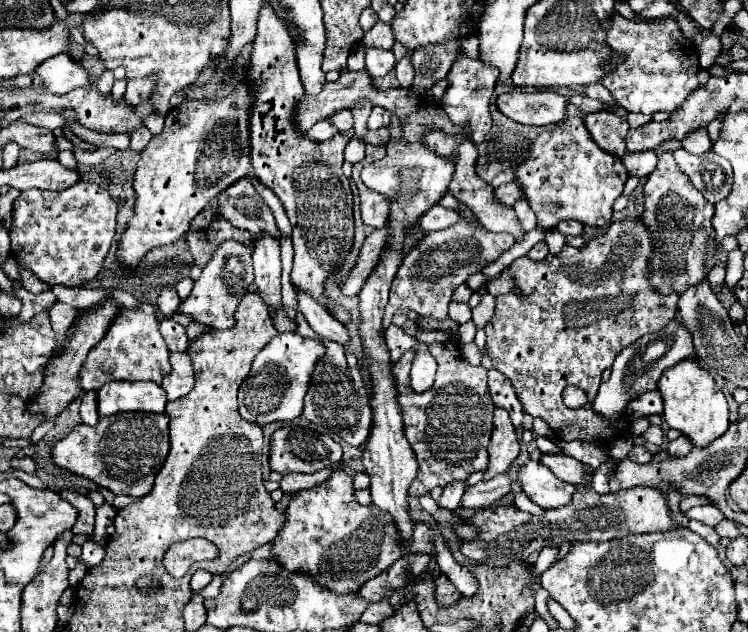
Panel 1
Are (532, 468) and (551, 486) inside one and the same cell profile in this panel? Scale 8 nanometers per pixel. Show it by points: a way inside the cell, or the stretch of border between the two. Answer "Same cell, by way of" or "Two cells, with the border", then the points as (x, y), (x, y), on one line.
Same cell, by way of (544, 477)

